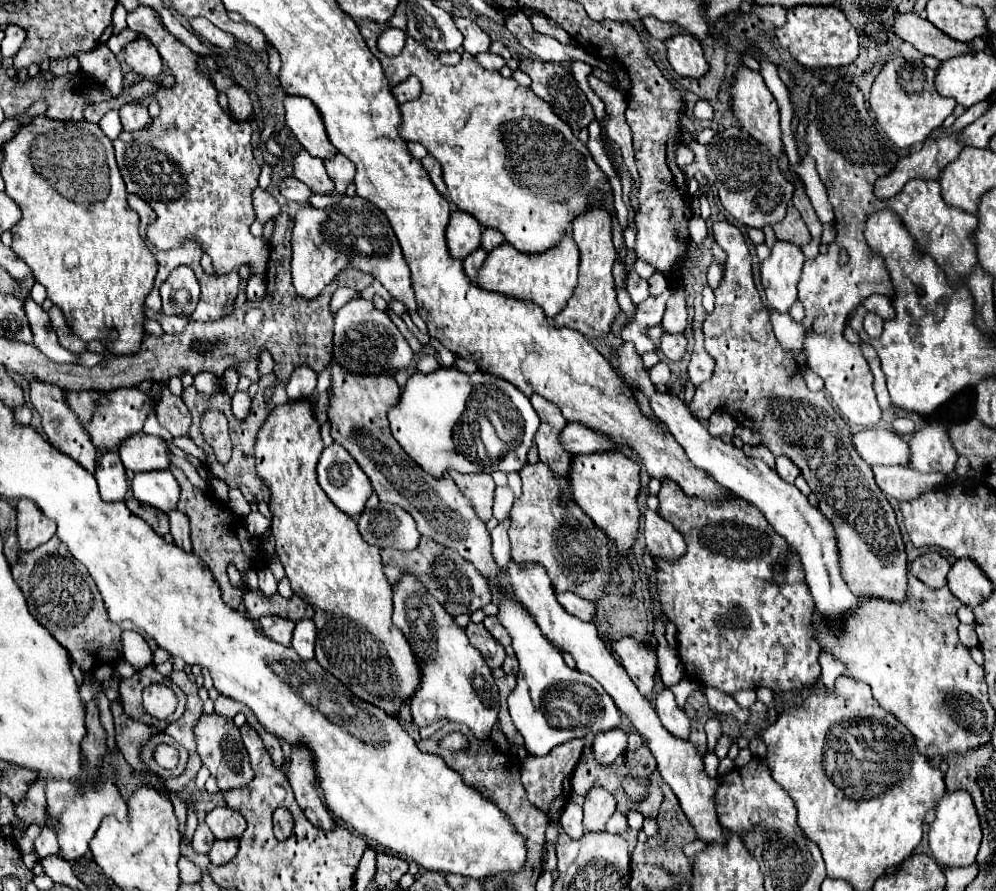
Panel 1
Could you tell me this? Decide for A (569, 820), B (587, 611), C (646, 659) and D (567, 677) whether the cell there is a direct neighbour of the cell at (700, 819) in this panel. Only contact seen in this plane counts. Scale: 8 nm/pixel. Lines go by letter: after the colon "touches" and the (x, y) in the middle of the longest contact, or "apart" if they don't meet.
A: apart
B: touches (569, 612)
C: touches (626, 672)
D: touches (534, 618)

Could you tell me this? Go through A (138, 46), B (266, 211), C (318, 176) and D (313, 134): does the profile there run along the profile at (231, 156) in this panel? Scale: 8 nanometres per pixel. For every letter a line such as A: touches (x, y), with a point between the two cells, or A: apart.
A: touches (155, 48)
B: touches (252, 203)
C: apart
D: apart

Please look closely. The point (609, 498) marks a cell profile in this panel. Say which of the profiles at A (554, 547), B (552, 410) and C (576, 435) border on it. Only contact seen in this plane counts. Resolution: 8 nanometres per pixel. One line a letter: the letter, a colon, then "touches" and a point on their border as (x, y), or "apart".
A: touches (586, 513)
B: touches (570, 466)
C: touches (594, 452)

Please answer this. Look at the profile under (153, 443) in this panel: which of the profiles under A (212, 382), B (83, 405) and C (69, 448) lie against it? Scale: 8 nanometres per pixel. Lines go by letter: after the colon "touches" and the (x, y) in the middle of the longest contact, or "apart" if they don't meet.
A: apart
B: apart
C: apart

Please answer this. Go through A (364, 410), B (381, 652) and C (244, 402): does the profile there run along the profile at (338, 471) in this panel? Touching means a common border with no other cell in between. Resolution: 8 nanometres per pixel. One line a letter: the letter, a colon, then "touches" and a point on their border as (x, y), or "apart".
A: touches (356, 463)
B: touches (326, 493)
C: apart

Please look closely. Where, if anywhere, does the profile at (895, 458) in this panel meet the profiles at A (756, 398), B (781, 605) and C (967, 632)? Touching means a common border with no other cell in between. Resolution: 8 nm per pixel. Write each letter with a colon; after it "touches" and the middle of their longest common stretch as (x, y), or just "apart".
A: touches (858, 451)
B: apart
C: apart

